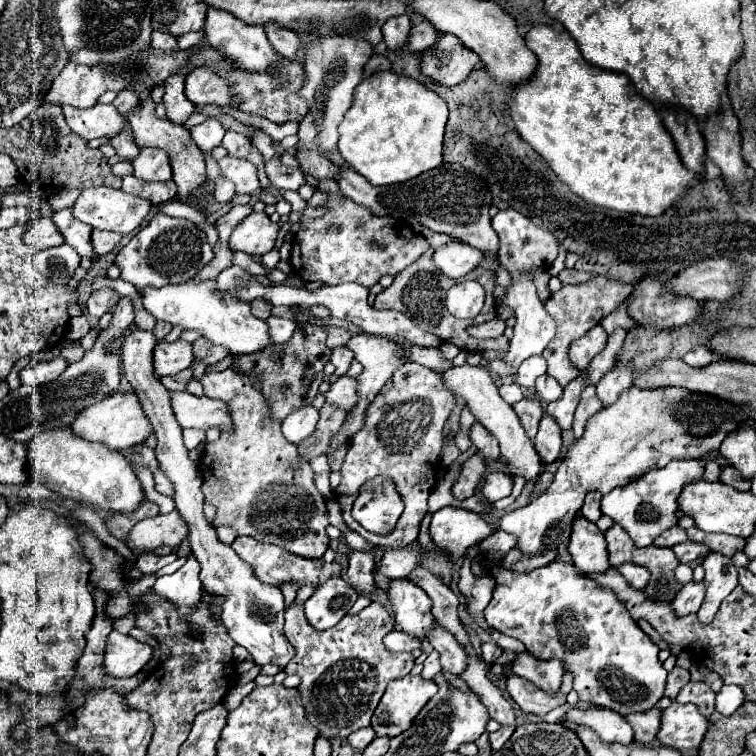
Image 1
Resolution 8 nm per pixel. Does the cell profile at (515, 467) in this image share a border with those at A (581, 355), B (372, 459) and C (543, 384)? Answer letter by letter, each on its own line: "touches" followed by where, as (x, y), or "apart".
A: apart
B: touches (445, 387)
C: apart

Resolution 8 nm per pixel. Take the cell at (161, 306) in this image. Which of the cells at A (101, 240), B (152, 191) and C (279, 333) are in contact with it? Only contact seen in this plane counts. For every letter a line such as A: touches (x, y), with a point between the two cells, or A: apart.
A: apart
B: apart
C: touches (268, 331)

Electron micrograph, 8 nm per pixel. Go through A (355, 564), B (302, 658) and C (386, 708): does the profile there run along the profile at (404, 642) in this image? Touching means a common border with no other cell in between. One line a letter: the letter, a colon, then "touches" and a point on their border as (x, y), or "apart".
A: apart
B: touches (388, 648)
C: apart

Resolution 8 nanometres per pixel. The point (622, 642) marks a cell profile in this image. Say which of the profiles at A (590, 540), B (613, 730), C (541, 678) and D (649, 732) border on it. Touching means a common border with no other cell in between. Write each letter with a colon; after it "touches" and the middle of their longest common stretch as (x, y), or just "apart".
A: touches (578, 569)
B: touches (611, 709)
C: touches (547, 659)
D: touches (639, 711)

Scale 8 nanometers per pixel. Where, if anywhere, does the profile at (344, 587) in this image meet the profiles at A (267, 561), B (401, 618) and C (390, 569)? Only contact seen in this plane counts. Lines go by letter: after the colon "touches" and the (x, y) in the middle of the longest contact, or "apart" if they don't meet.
A: touches (328, 579)
B: apart
C: apart

